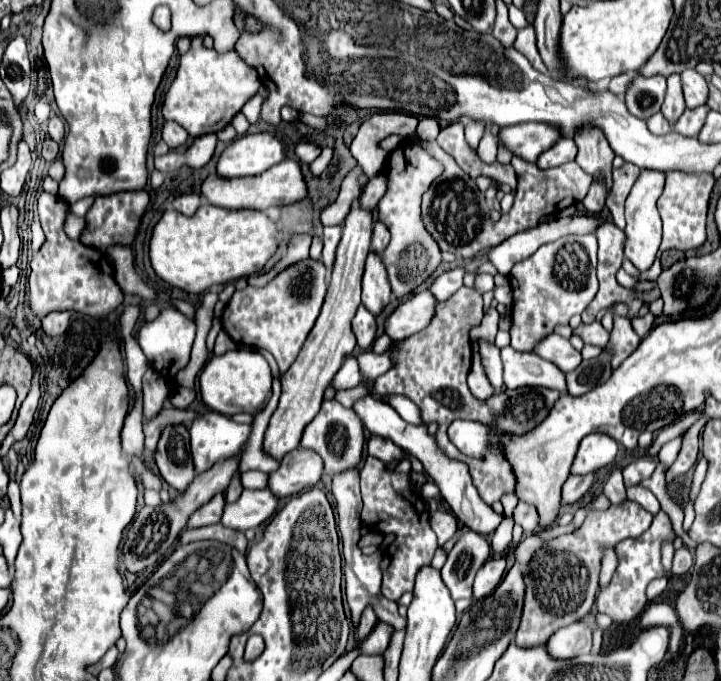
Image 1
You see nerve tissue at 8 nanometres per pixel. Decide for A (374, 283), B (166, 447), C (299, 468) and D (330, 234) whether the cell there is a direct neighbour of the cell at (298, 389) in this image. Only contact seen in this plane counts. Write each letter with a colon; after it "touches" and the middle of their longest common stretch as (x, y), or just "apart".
A: touches (362, 276)
B: apart
C: touches (289, 452)
D: touches (336, 249)

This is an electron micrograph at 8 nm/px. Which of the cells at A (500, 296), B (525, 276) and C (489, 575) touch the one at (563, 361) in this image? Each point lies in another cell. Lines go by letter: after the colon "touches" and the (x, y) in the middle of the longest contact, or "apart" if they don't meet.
A: apart
B: touches (543, 338)
C: apart

